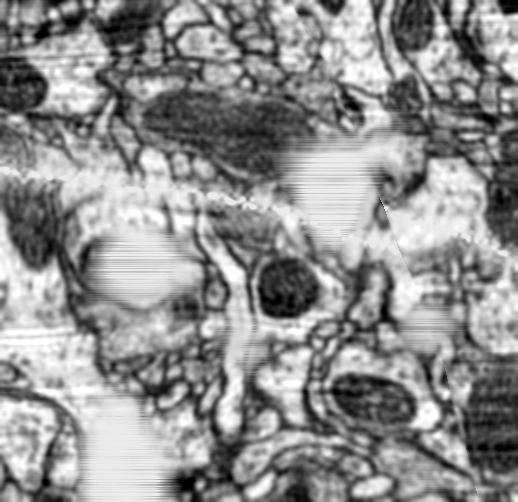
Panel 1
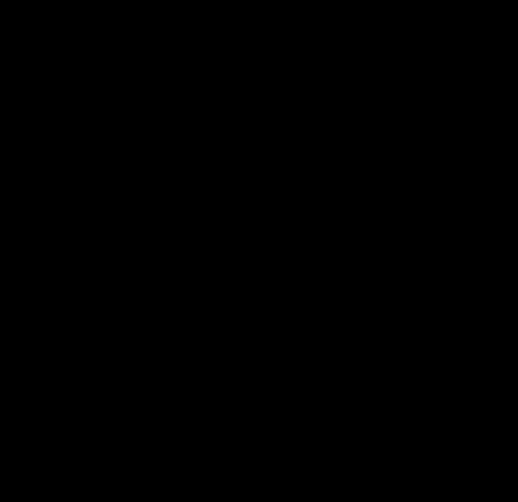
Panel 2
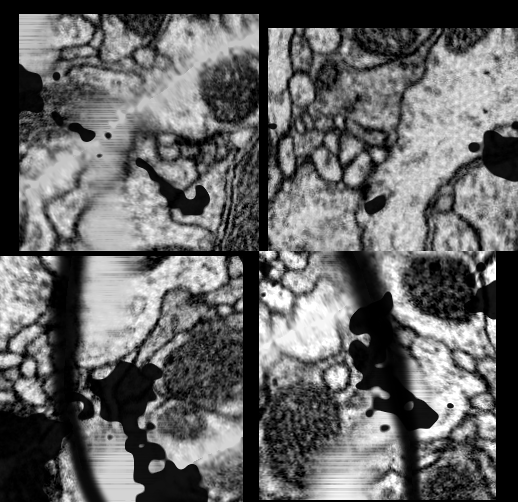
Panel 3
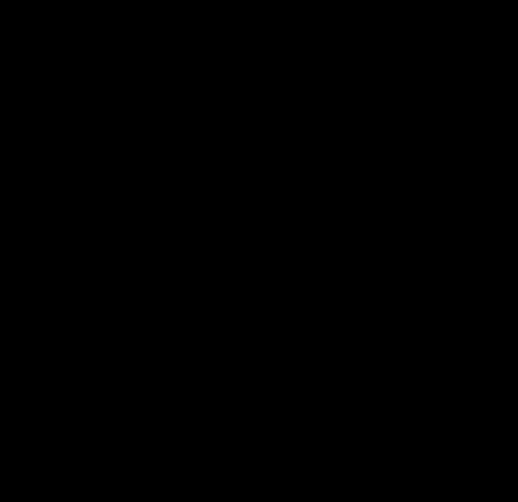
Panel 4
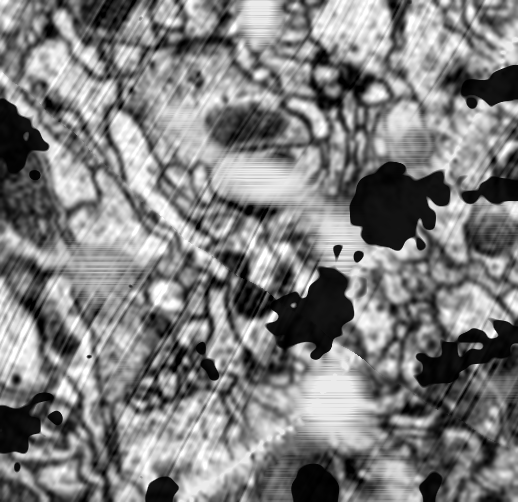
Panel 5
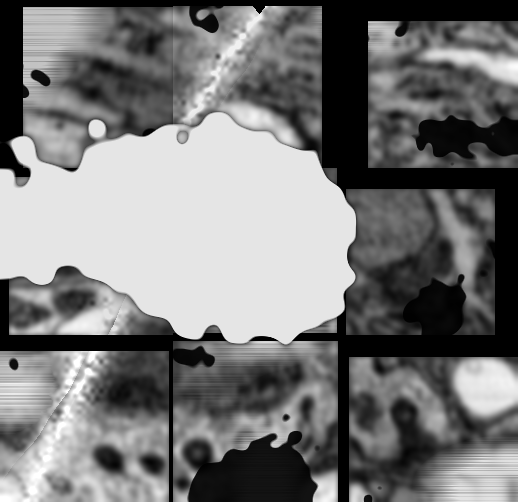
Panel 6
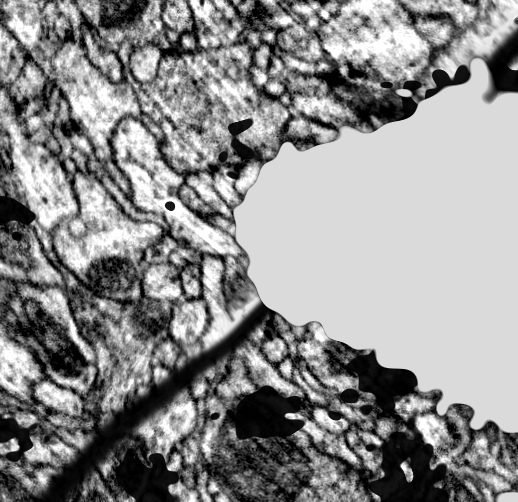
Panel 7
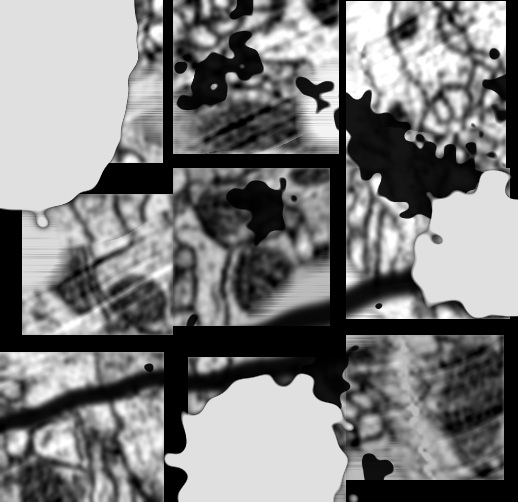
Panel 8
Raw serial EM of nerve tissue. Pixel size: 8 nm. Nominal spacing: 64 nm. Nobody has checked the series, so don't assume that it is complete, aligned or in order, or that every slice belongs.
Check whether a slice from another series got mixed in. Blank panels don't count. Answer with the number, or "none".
6

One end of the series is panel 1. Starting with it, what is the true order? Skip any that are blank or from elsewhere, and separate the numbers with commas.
1, 3, 8, 5, 7

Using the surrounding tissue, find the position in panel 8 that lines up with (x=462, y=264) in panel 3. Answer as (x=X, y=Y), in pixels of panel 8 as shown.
(x=248, y=251)

